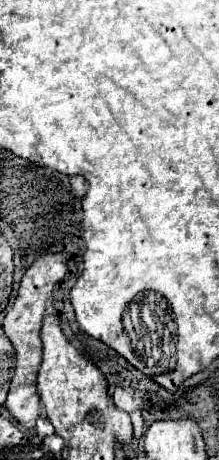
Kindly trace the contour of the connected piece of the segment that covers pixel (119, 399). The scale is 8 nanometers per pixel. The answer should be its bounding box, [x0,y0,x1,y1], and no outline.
[112,386,137,414]

